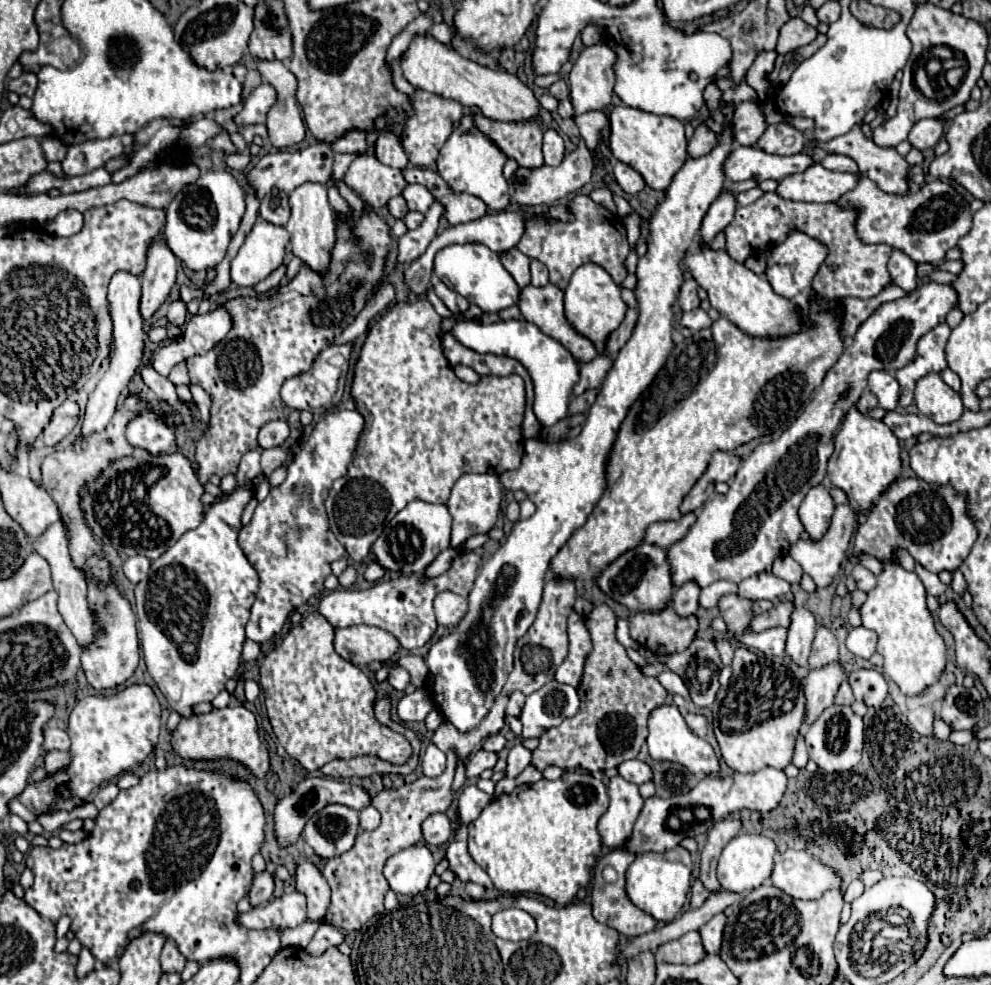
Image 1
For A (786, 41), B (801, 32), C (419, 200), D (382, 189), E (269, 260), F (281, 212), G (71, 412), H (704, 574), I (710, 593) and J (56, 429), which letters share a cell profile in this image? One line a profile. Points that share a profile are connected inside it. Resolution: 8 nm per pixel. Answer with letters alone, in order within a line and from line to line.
A B
C
D
E
F
G J
H
I

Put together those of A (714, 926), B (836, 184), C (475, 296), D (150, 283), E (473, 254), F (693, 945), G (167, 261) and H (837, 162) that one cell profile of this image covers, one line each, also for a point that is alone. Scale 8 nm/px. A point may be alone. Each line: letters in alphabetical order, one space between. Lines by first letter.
A
B
C E
D G
F
H

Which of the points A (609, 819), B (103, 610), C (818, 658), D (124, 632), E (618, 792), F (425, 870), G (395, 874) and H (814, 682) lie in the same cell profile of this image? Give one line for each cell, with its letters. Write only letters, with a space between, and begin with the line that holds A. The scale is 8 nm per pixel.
A E
B D
C
F G
H

